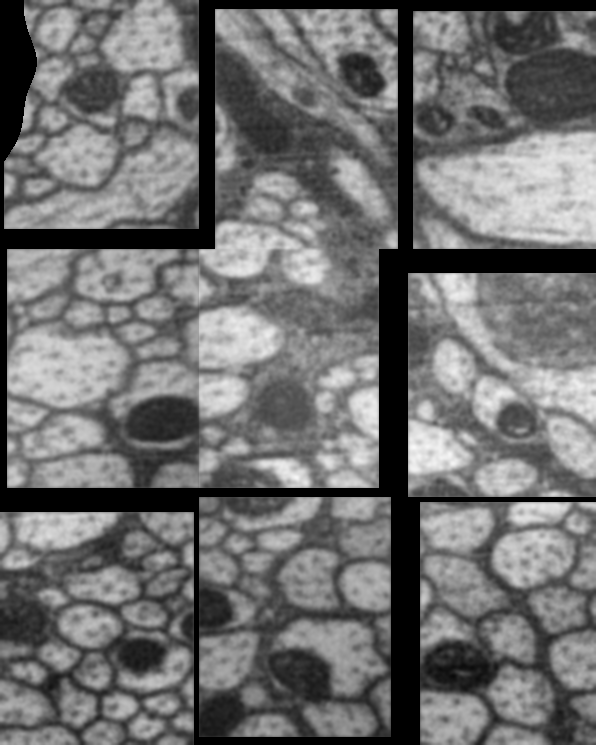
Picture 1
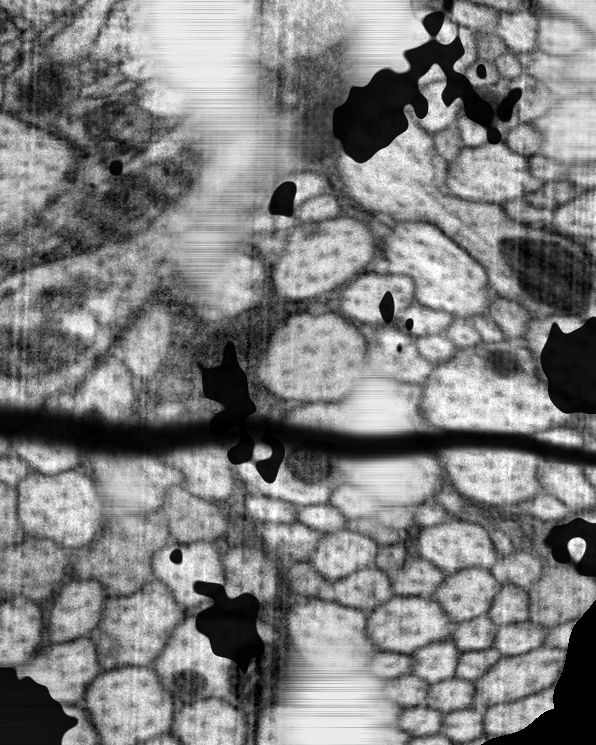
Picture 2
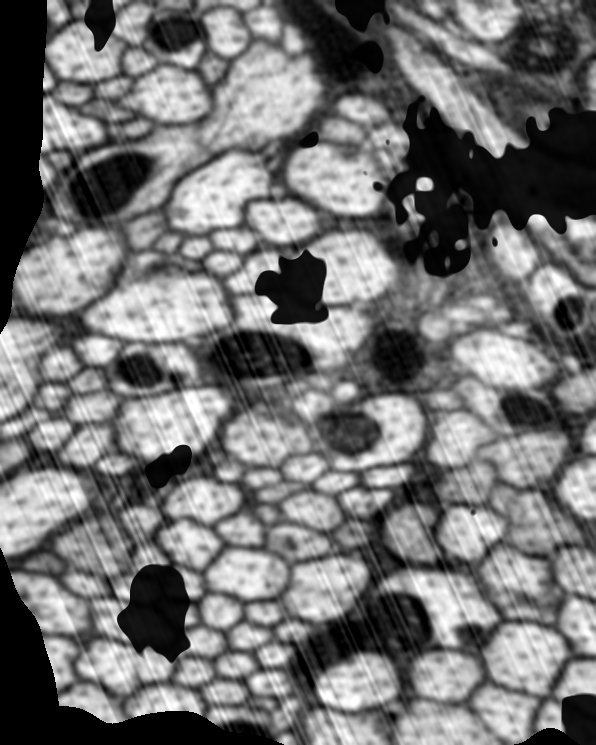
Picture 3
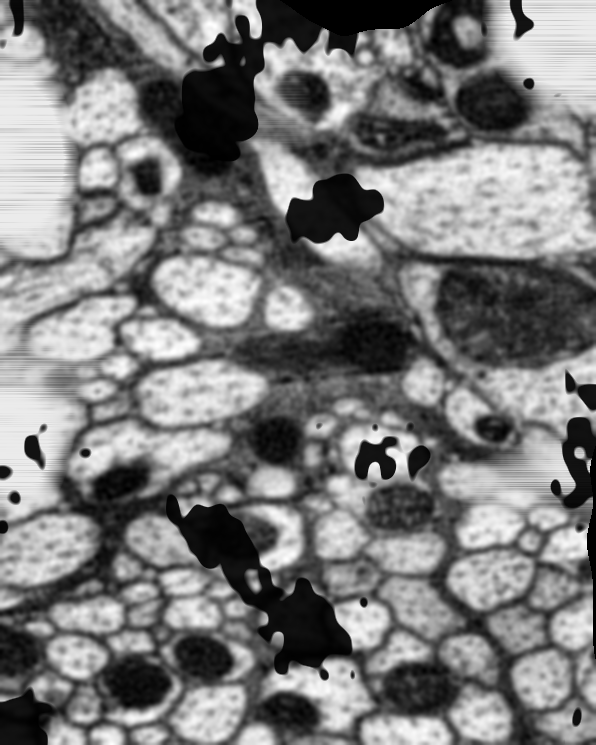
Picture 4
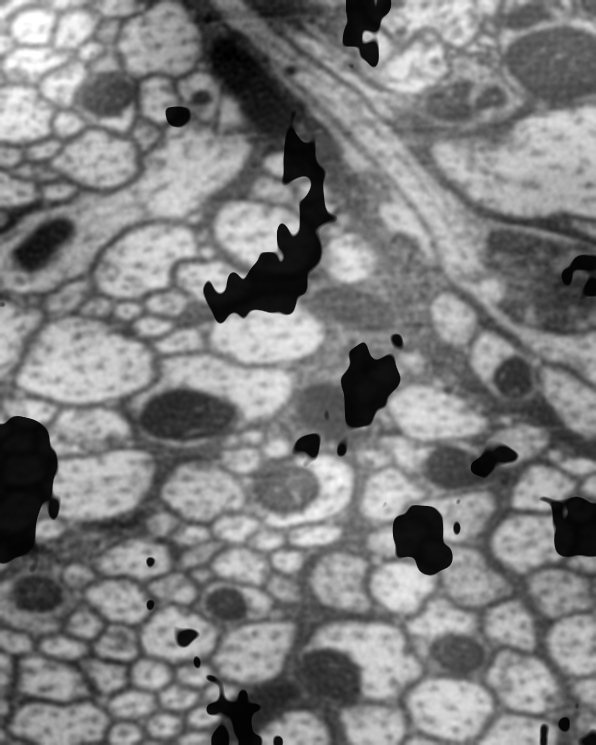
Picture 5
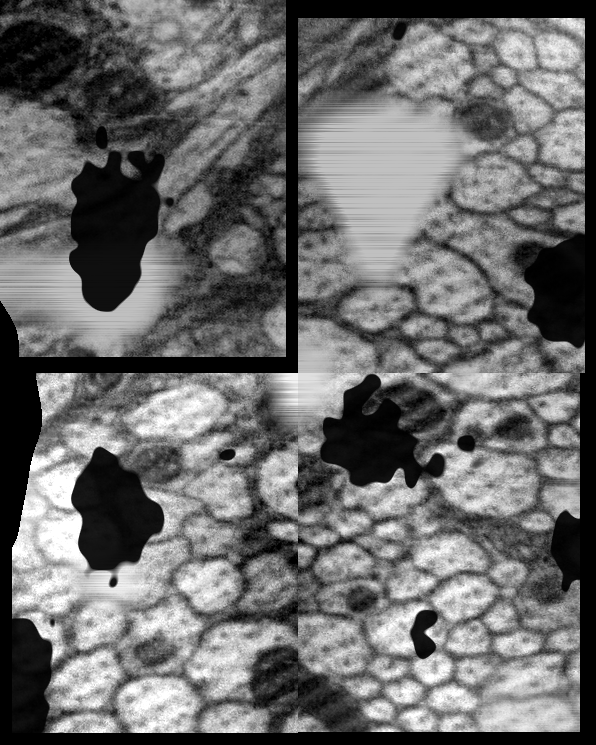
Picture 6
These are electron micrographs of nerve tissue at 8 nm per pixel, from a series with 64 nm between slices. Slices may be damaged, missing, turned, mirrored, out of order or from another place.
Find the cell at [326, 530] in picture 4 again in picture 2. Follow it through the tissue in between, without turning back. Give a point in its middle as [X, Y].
[205, 464]

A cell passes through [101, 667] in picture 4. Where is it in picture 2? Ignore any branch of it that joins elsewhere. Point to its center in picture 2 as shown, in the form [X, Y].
[463, 595]

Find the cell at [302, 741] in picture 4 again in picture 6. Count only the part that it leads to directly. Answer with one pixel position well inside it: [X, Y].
[235, 728]

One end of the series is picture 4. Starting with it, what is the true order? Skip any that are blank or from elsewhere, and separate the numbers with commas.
4, 1, 5, 6, 3, 2

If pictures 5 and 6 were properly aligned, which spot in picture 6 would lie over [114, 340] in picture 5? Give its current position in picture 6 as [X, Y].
[481, 367]

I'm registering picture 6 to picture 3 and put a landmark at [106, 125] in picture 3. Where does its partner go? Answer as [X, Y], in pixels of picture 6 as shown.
[548, 211]

